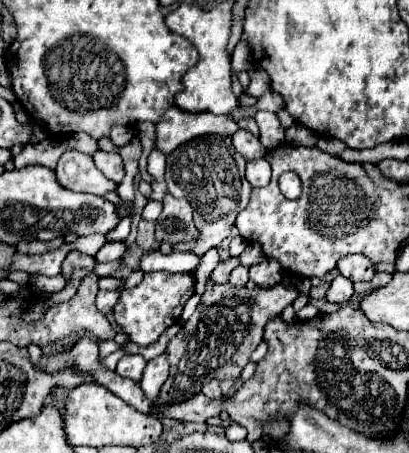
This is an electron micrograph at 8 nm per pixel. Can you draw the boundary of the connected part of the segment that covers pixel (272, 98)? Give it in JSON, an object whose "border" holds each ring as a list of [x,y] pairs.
{"border":[[[271,89],[265,93],[265,95],[261,95],[259,97],[259,101],[257,101],[257,109],[265,109],[265,111],[273,111],[273,113],[277,113],[283,105],[281,105],[281,95],[279,93],[273,93]]]}

